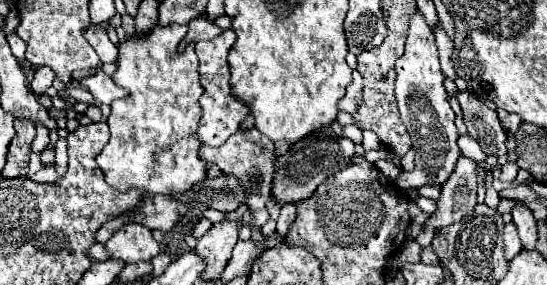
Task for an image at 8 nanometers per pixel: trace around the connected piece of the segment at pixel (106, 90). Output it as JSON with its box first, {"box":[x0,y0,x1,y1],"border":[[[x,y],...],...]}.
{"box":[82,71,128,105],"border":[[[98,71],[96,75],[82,79],[82,85],[92,93],[94,99],[98,99],[100,103],[108,103],[108,105],[112,101],[122,99],[122,97],[128,95],[128,91],[122,89],[122,87],[118,87],[104,71]]]}

